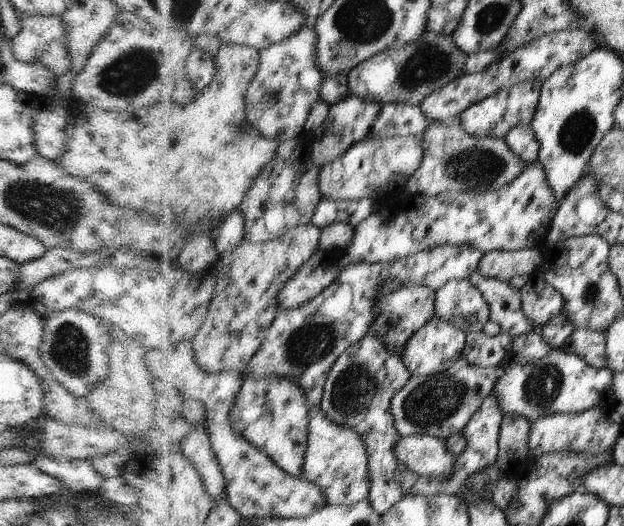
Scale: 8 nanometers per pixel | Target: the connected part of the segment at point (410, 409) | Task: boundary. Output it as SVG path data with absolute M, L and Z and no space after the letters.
M463 357L457 359L452 367L437 374L435 377L430 376L411 376L408 386L401 390L393 400L393 411L396 414L396 426L401 432L402 437L411 435L432 435L437 439L446 440L452 435L463 430L463 427L469 423L469 419L481 407L484 397L490 394L498 379L498 367L477 367L477 365L469 365Z

